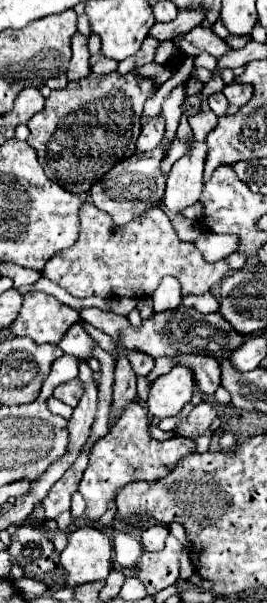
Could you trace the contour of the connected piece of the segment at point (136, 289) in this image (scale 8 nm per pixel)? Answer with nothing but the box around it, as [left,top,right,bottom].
[41,201,229,297]

